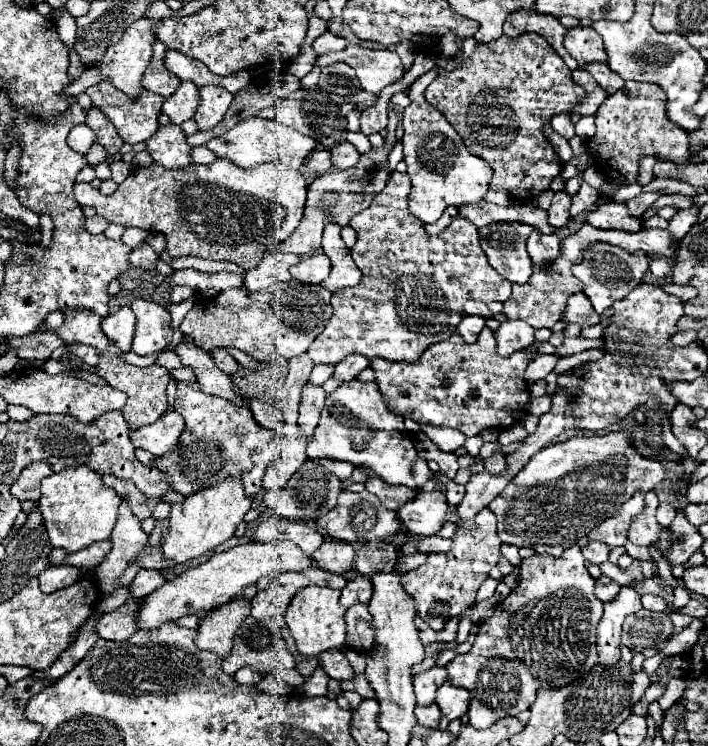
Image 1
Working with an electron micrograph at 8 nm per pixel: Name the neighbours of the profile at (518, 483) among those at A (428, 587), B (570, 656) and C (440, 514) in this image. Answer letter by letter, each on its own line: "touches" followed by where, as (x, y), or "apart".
A: touches (496, 524)
B: touches (556, 555)
C: apart

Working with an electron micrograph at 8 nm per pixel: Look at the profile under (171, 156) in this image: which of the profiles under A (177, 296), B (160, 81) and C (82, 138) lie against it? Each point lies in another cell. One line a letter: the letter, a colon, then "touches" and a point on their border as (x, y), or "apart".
A: apart
B: apart
C: apart

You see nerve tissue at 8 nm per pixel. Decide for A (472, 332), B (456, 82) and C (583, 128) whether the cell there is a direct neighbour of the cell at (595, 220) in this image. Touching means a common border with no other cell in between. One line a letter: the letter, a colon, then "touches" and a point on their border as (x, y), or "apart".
A: apart
B: apart
C: apart

